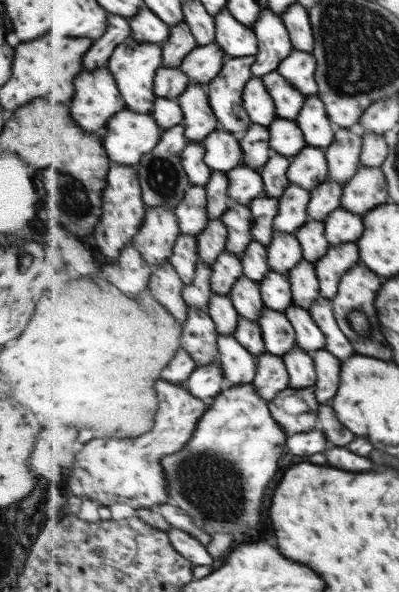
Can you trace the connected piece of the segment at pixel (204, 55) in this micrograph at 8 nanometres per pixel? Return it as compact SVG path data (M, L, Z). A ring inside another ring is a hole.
M218 42L198 46L191 51L180 69L184 70L192 82L209 83L221 71L224 59L228 57Z

